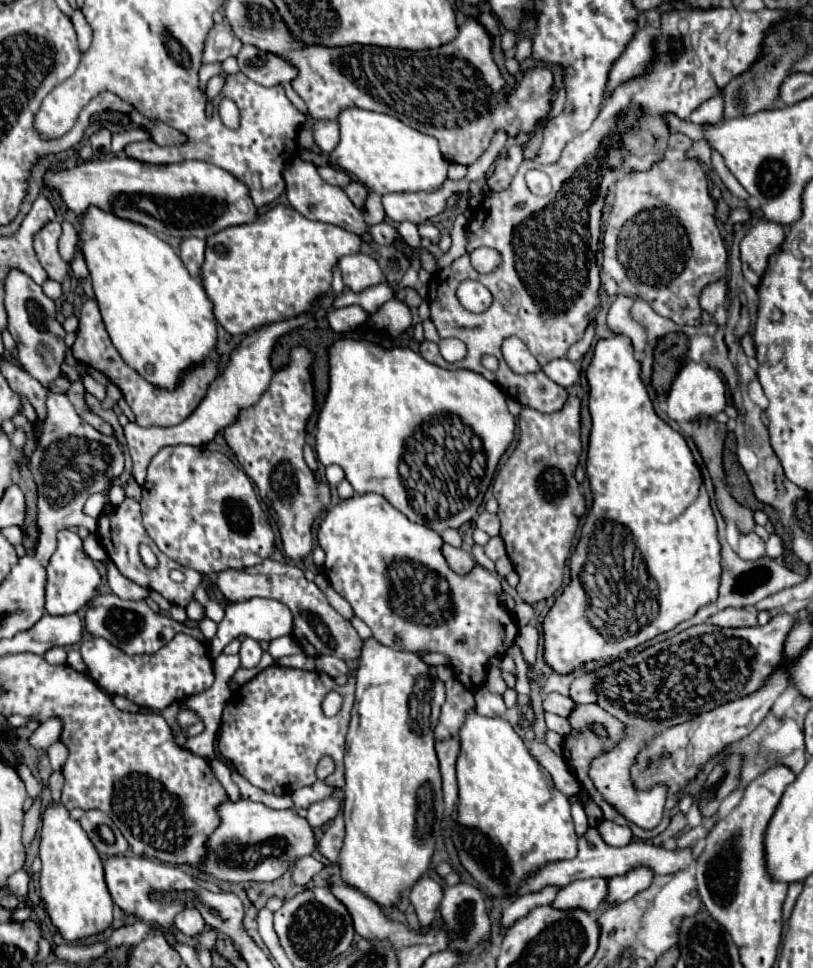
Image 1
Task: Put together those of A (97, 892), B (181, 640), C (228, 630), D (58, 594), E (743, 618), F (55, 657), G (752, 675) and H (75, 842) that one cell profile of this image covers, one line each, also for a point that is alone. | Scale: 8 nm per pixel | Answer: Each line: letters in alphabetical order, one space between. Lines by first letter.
A H
B
C
D
E
F
G

